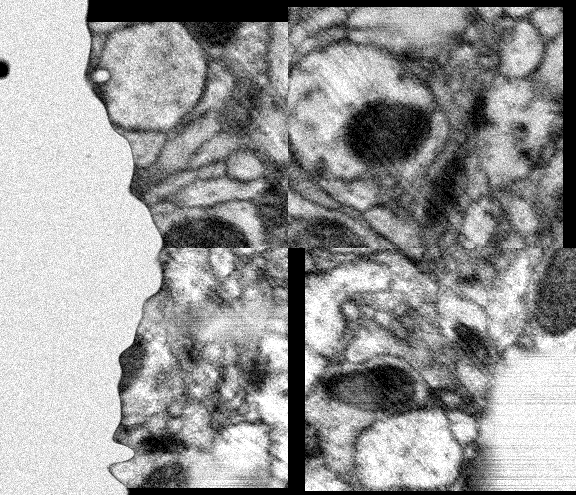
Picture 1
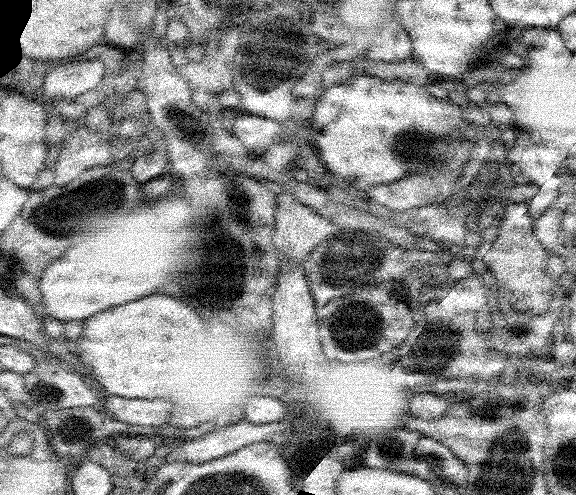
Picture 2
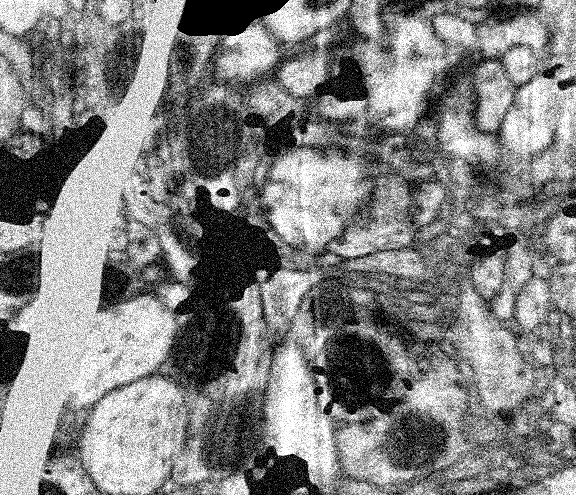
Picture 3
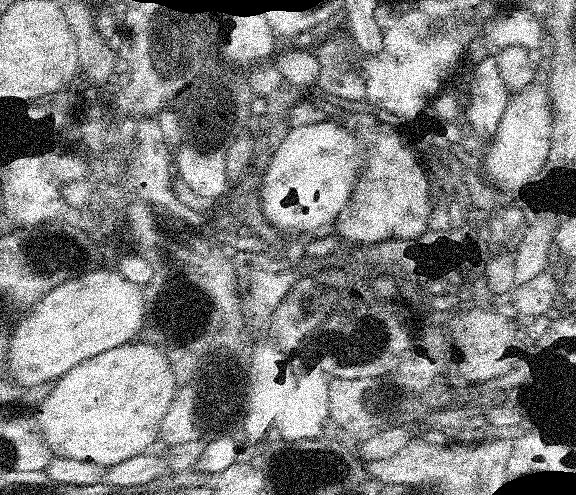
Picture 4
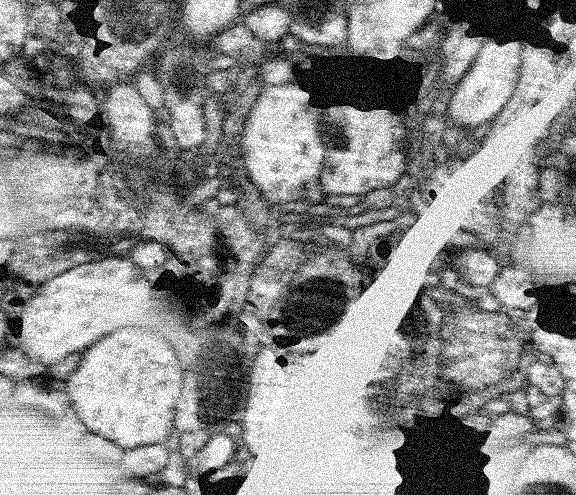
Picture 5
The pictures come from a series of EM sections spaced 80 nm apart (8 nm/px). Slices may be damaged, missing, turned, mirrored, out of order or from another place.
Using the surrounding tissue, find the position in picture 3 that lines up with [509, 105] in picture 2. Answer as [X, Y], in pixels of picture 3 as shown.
[460, 149]

